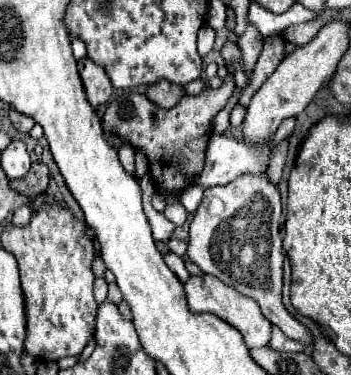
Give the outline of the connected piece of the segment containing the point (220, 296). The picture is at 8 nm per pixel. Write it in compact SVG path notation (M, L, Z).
M208 274L192 276L184 284L184 288L186 288L188 306L190 306L192 312L212 312L212 314L216 314L218 318L222 318L224 322L228 322L230 326L240 330L248 348L260 348L260 346L266 346L270 342L272 324L262 316L260 306L252 298L238 294L232 286L226 286L224 282L218 282L218 278L210 278Z

